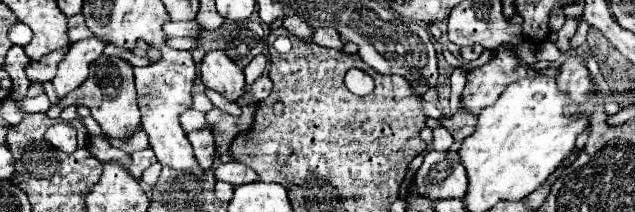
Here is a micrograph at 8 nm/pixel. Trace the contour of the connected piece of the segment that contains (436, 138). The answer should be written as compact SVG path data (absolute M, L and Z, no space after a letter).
M435 127L433 129L433 147L437 151L447 151L453 143L453 137L449 135L449 131L445 127Z

